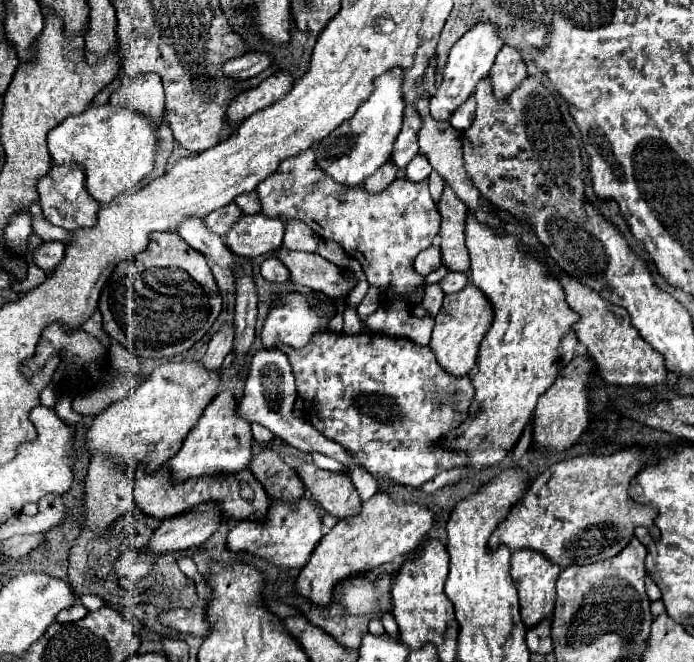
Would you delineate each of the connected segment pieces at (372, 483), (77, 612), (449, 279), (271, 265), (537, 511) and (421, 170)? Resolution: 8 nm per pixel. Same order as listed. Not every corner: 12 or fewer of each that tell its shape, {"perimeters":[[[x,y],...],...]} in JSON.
{"perimeters":[[[350,467],[350,479],[362,501],[378,491],[376,479],[360,467]],[[84,605],[60,611],[56,621],[60,623],[72,623],[80,621],[88,615],[88,609]],[[450,271],[438,285],[444,295],[458,293],[468,285],[464,273]],[[276,257],[264,259],[260,271],[266,281],[286,283],[290,271]],[[656,455],[550,465],[490,535],[560,569],[614,557],[656,509],[628,497]],[[420,155],[406,165],[412,183],[428,179],[432,167]]]}

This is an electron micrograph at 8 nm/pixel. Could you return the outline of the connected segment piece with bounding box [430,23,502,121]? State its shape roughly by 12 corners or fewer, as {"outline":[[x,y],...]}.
{"outline":[[478,23],[450,49],[430,99],[448,121],[488,77],[502,41]]}

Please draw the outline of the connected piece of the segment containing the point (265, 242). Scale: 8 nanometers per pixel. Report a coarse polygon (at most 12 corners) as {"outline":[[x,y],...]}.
{"outline":[[258,215],[238,219],[224,245],[238,257],[282,247],[284,223]]}

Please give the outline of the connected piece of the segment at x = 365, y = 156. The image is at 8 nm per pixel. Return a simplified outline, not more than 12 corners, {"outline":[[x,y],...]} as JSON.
{"outline":[[402,71],[316,145],[318,169],[362,185],[390,159],[404,117]]}

